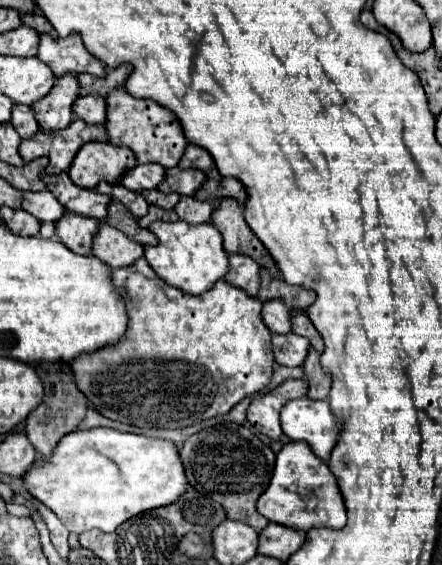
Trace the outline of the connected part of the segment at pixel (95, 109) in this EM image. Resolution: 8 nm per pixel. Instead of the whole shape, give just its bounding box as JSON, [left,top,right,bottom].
[74,93,106,123]

